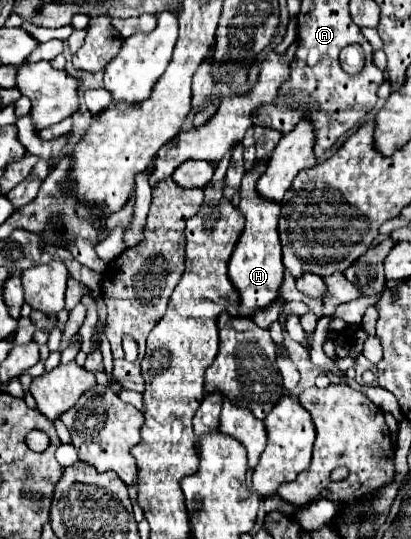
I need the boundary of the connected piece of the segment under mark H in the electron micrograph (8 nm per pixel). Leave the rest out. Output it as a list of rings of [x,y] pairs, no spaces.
[[[267,159],[257,161],[253,169],[245,173],[241,193],[239,193],[241,195],[239,211],[245,217],[245,229],[241,231],[229,261],[229,279],[233,281],[233,285],[239,289],[239,295],[241,295],[241,307],[239,307],[241,317],[249,317],[253,311],[275,301],[279,293],[279,285],[283,281],[283,273],[285,273],[285,267],[281,263],[281,243],[277,235],[279,203],[269,201],[257,193],[257,181],[265,167],[267,167]]]

